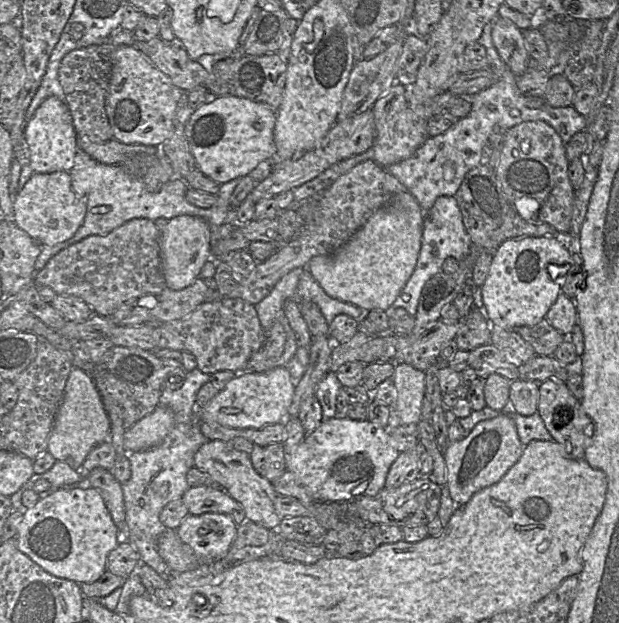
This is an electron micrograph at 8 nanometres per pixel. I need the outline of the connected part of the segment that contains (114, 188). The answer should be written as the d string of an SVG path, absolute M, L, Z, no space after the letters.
M78 147L74 164L69 171L73 190L85 197L86 213L82 224L68 240L54 246L40 245L41 252L35 262L35 270L41 270L46 263L61 250L90 235L107 235L125 222L135 218L146 218L152 221L158 218L170 220L181 215L190 215L203 219L209 226L221 226L233 221L237 209L230 207L229 199L239 179L220 184L217 202L210 208L197 207L186 200L189 189L183 178L171 178L158 192L148 192L140 176L130 175L122 164L107 165L90 157Z

